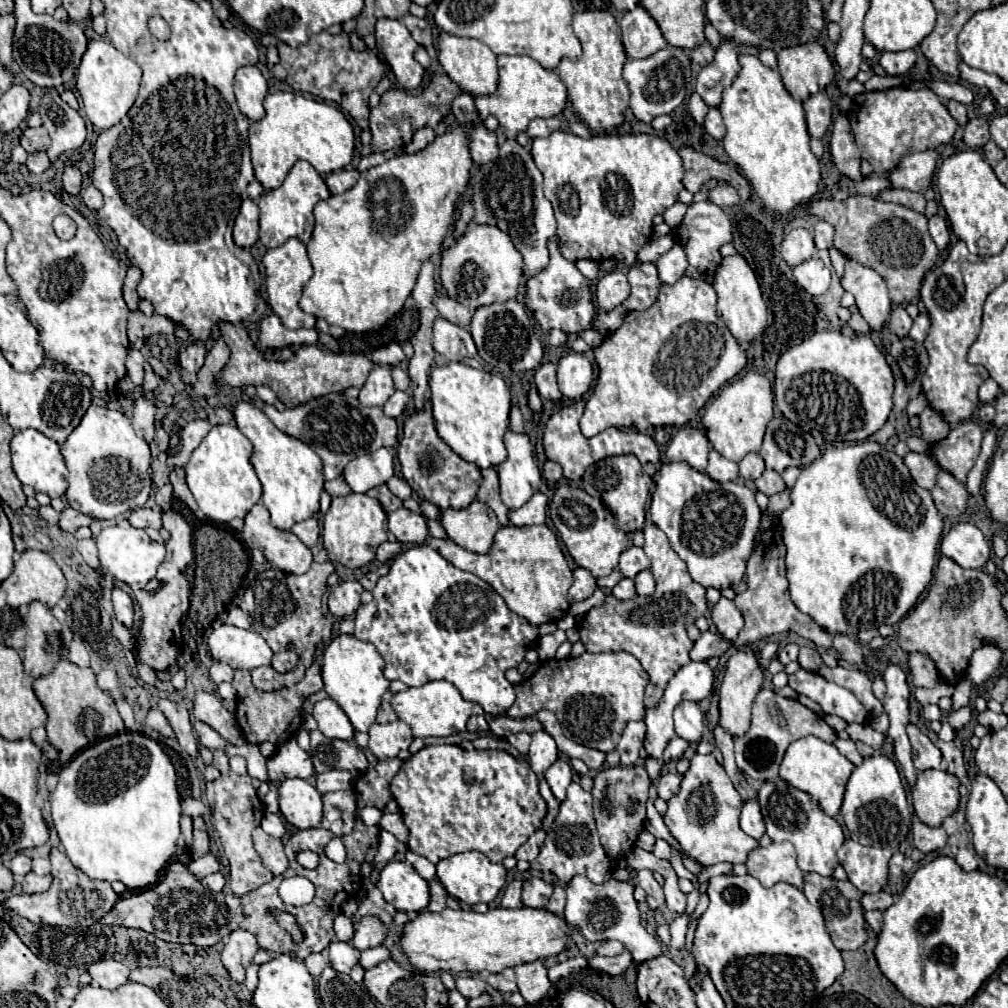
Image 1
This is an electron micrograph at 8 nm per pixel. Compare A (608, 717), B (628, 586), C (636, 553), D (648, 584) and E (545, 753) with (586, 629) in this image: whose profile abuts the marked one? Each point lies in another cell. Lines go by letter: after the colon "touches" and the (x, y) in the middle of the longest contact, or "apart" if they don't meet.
A: touches (638, 662)
B: touches (621, 598)
C: touches (646, 556)
D: touches (654, 587)
E: apart

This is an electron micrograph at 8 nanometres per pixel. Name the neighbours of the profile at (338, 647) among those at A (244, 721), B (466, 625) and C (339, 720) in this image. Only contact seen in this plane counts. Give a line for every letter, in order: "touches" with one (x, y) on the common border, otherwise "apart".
A: touches (320, 670)
B: touches (378, 654)
C: touches (343, 710)

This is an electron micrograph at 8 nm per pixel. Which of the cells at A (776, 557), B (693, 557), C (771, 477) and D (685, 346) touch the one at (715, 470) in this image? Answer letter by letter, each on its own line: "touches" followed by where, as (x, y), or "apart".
A: apart
B: touches (718, 481)
C: apart
D: apart

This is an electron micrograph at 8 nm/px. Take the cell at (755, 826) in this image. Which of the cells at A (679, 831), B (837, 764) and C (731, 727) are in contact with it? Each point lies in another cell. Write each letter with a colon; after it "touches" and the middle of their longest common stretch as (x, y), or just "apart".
A: touches (740, 825)
B: apart
C: apart

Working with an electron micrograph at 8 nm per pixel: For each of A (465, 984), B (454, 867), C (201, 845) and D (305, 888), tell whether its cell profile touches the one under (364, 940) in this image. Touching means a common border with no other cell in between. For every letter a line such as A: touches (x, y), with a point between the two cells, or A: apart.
A: apart
B: apart
C: apart
D: apart

